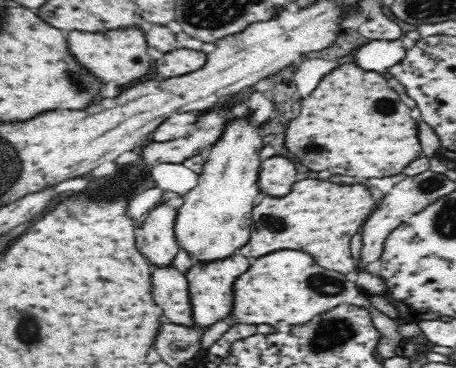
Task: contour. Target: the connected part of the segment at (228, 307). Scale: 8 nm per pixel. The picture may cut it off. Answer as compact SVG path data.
M237 253L228 255L227 259L214 259L211 262L195 259L195 263L184 273L188 281L193 323L209 327L216 321L225 319L232 312L231 283L235 281L235 277L245 273L247 267L249 259Z

